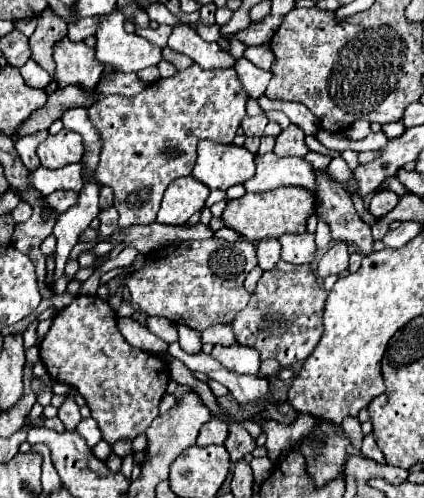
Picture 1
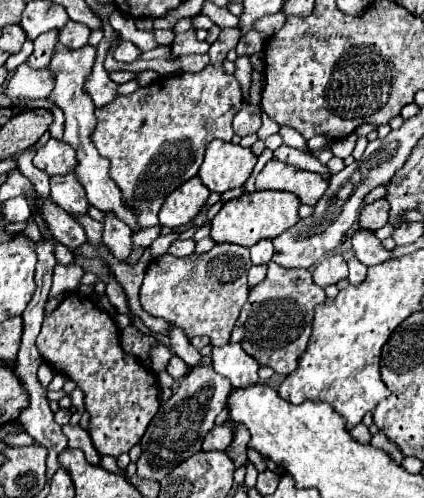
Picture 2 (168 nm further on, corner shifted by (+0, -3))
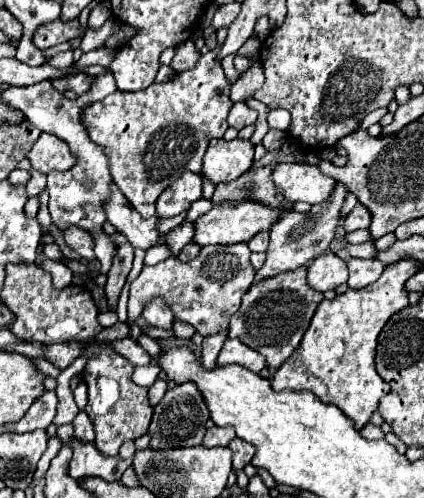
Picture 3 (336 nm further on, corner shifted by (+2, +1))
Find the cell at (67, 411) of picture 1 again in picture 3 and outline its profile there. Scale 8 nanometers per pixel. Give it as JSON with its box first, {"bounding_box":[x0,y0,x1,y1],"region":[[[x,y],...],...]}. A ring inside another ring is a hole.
{"bounding_box":[69,440,131,482],"region":[[[73,440],[73,458],[69,464],[69,476],[75,480],[83,480],[83,476],[97,476],[101,480],[117,482],[121,474],[131,466],[131,458],[123,460],[119,456],[103,456],[97,452],[93,444],[81,444]]]}

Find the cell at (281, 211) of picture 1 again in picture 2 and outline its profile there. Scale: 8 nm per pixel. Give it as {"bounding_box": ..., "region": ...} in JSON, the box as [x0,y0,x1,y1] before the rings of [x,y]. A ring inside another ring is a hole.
{"bounding_box":[211,190,299,248],"region":[[[265,190],[265,192],[253,192],[253,194],[243,194],[235,200],[229,200],[223,204],[219,214],[211,222],[211,238],[215,242],[231,242],[239,246],[251,248],[263,238],[277,238],[283,234],[287,228],[295,226],[299,218],[299,200],[291,196],[291,192],[275,192],[275,190]]]}

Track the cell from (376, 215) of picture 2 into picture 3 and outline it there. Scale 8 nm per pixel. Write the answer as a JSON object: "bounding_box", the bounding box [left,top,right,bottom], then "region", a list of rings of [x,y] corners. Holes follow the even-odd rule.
{"bounding_box":[343,204,371,232],"region":[[[357,204],[357,206],[349,212],[349,216],[345,218],[343,228],[345,228],[345,232],[353,232],[353,230],[357,230],[357,228],[369,228],[369,224],[371,224],[371,214],[369,214],[361,204]]]}

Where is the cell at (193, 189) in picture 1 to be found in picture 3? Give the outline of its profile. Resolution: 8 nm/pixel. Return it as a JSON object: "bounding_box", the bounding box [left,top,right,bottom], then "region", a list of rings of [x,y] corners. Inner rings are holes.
{"bounding_box":[157,172,201,218],"region":[[[185,172],[173,184],[169,184],[169,188],[165,188],[157,198],[157,216],[159,218],[177,216],[189,210],[189,206],[199,198],[201,198],[201,176]]]}

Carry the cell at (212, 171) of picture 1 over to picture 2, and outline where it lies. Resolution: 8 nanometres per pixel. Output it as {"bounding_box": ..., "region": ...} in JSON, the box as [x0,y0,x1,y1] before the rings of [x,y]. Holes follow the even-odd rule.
{"bounding_box":[199,140,257,194],"region":[[[213,140],[207,144],[205,160],[199,168],[199,178],[211,192],[221,194],[225,190],[243,186],[255,164],[257,156],[249,148]]]}

